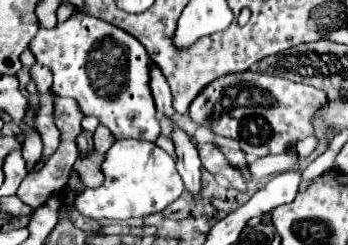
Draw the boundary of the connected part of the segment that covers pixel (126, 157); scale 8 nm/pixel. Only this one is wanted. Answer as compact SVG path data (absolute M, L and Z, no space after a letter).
M116 140L112 144L112 148L106 152L106 160L102 164L104 170L104 184L100 188L86 188L84 194L76 196L74 206L76 210L90 220L128 220L128 218L144 218L156 212L162 212L164 208L168 208L176 198L180 198L180 194L184 192L184 182L176 170L176 160L164 152L160 146L156 146L154 142L146 142L146 140Z

